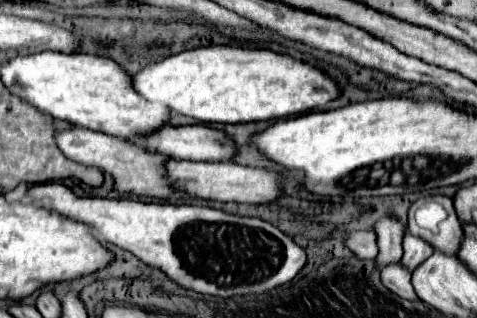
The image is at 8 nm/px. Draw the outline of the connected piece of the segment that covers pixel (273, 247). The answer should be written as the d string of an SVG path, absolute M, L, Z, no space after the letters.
M36 184L28 190L32 200L52 198L52 210L88 224L98 232L100 240L106 240L114 246L120 246L132 252L142 262L162 270L170 280L180 284L182 288L190 288L194 292L212 294L220 298L244 296L244 294L262 294L274 290L286 282L292 282L296 274L306 266L306 252L276 226L260 220L260 218L240 218L234 214L224 214L214 208L194 206L194 204L146 204L130 198L78 198L70 188L62 184Z

